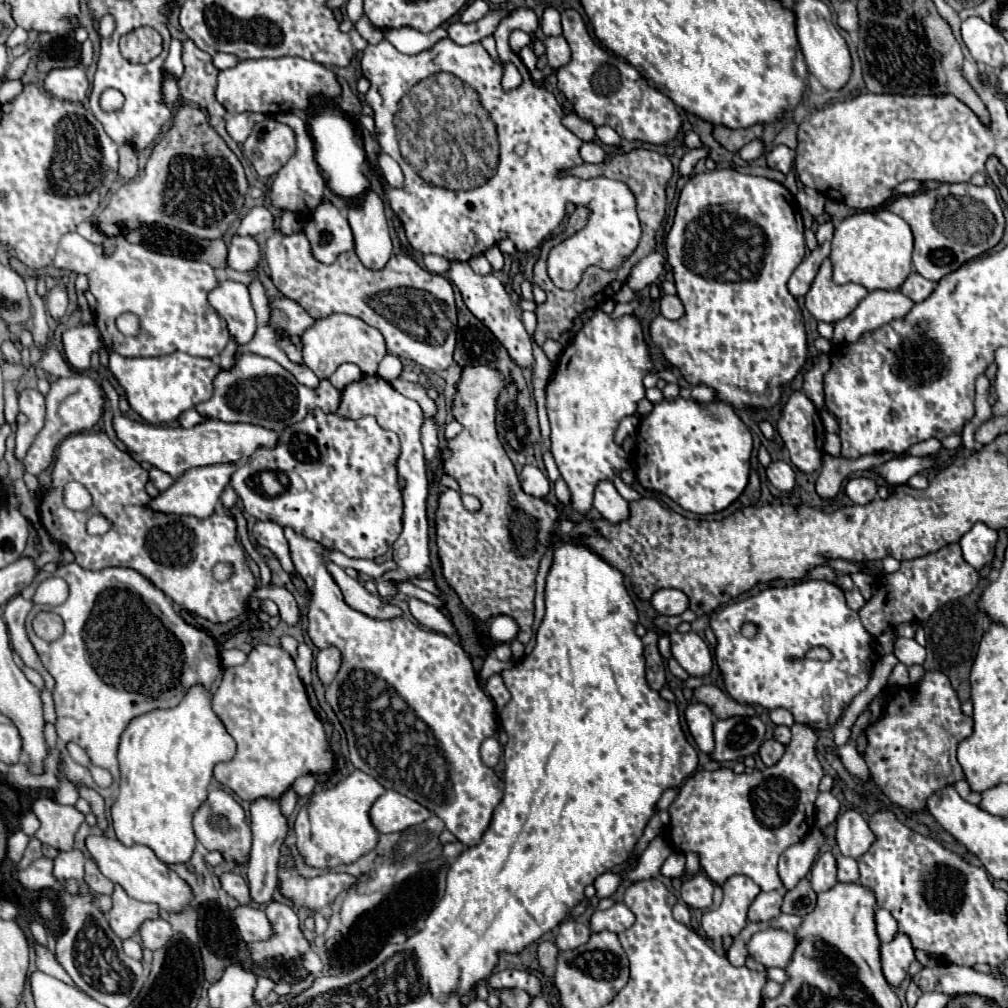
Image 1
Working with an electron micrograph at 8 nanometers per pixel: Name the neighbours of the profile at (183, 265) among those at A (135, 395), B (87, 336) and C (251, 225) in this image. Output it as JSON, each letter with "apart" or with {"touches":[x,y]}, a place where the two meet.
{"A":{"touches":[163,355]},"B":{"touches":[98,332]},"C":"apart"}

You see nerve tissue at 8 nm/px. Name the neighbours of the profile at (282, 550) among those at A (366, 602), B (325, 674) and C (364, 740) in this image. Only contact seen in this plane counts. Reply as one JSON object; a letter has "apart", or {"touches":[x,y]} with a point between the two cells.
{"A":"apart","B":"apart","C":{"touches":[289,551]}}

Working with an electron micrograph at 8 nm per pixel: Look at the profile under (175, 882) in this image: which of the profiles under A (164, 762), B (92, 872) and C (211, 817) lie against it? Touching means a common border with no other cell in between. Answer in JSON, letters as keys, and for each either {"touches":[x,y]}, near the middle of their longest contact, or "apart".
{"A":{"touches":[144,845]},"B":{"touches":[100,871]},"C":"apart"}

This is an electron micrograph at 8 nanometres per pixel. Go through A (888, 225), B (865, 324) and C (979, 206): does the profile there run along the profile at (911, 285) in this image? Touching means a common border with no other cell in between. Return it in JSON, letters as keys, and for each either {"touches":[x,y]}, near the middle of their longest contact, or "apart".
{"A":{"touches":[904,278]},"B":{"touches":[906,295]},"C":{"touches":[923,277]}}

